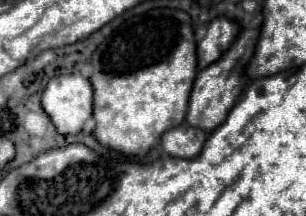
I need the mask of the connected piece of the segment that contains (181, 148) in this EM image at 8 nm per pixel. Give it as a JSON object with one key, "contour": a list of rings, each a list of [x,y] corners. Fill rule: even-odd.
{"contour":[[[181,124],[173,130],[167,130],[161,136],[161,148],[165,154],[173,158],[193,160],[203,150],[207,134],[199,128],[189,128],[189,124]]]}

